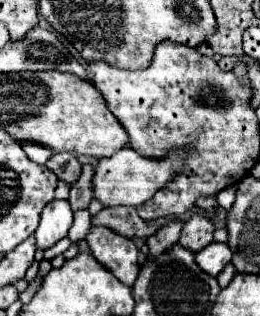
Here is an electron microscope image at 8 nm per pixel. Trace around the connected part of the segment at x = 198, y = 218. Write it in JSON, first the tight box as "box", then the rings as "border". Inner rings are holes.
{"box":[179,212,215,252],"border":[[[195,212],[183,226],[181,238],[179,242],[183,246],[187,246],[193,252],[199,252],[201,248],[205,248],[207,244],[213,242],[213,232],[215,232],[215,224],[213,220],[203,214],[203,212]]]}

